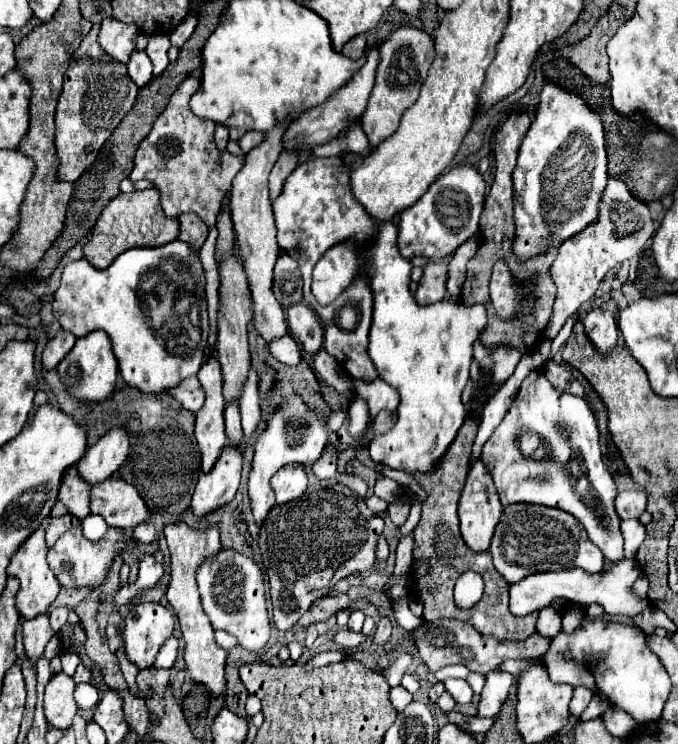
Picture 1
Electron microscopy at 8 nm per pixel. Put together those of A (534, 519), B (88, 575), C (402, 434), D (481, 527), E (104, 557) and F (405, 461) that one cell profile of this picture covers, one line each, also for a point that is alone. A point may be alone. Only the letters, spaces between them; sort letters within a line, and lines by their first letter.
A
B E
C F
D

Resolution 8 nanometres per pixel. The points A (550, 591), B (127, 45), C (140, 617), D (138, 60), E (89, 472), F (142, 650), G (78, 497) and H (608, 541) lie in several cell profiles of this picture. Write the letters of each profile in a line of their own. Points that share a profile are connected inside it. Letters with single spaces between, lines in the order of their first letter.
A
B
C F
D
E
G
H

